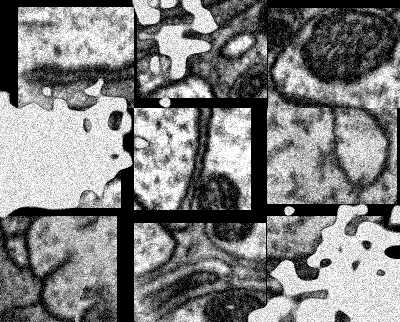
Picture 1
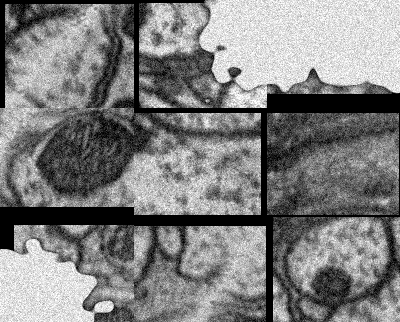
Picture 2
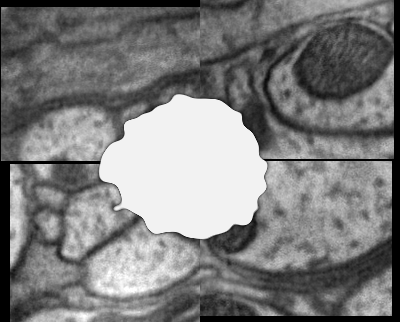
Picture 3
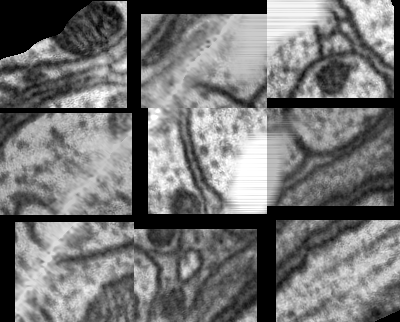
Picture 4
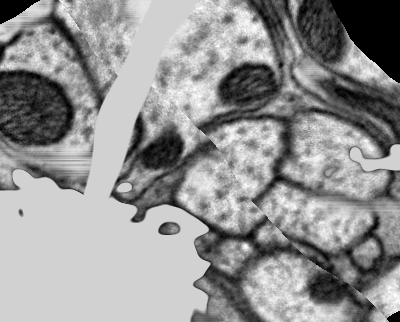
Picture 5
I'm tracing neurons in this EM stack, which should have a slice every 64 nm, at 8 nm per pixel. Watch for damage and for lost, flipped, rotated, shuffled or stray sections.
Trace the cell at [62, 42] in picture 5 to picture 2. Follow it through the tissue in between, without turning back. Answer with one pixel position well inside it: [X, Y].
[95, 170]

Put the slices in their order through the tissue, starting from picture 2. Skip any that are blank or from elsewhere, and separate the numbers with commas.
2, 3, 5, 4, 1

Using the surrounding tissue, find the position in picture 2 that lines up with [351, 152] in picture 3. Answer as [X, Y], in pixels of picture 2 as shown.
[224, 151]

